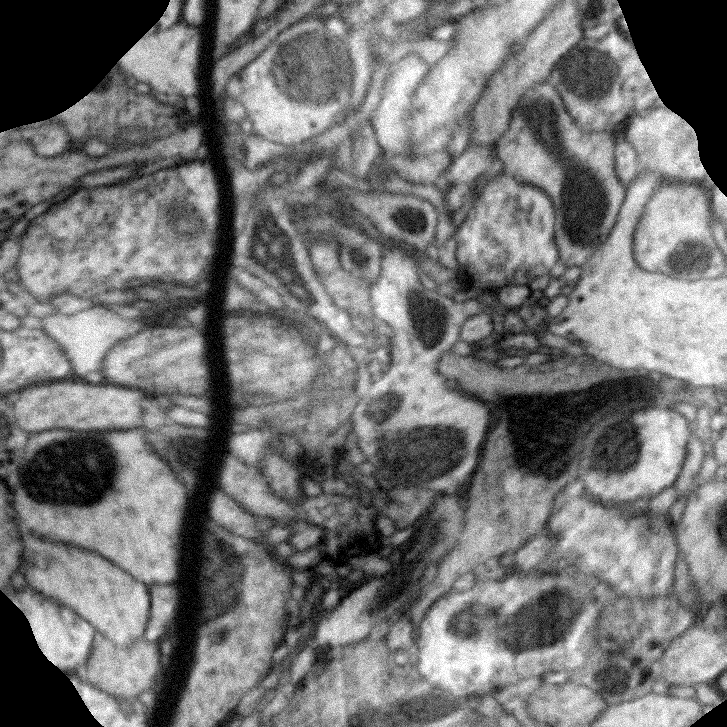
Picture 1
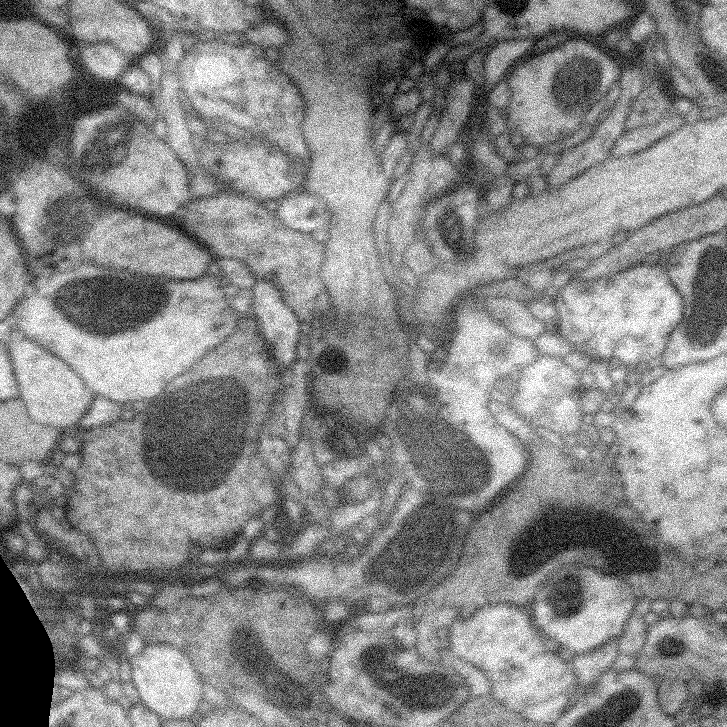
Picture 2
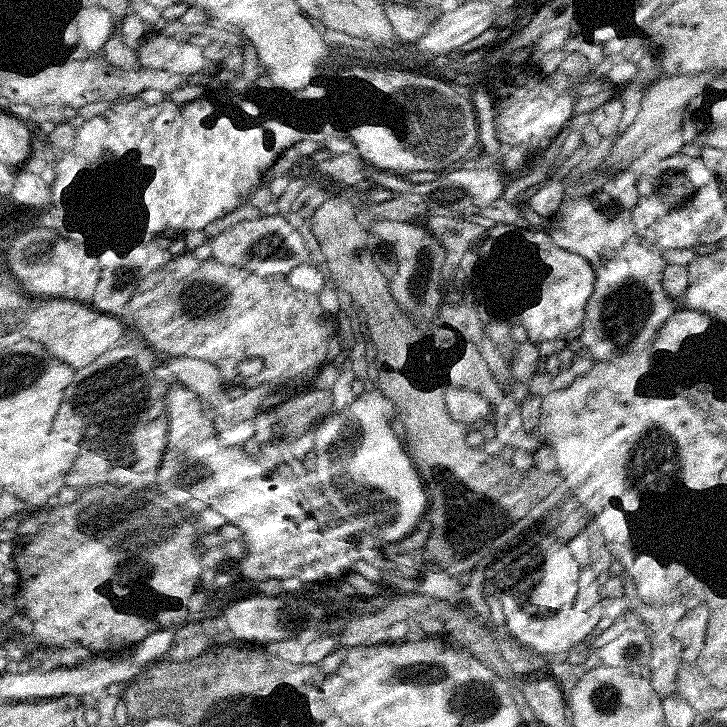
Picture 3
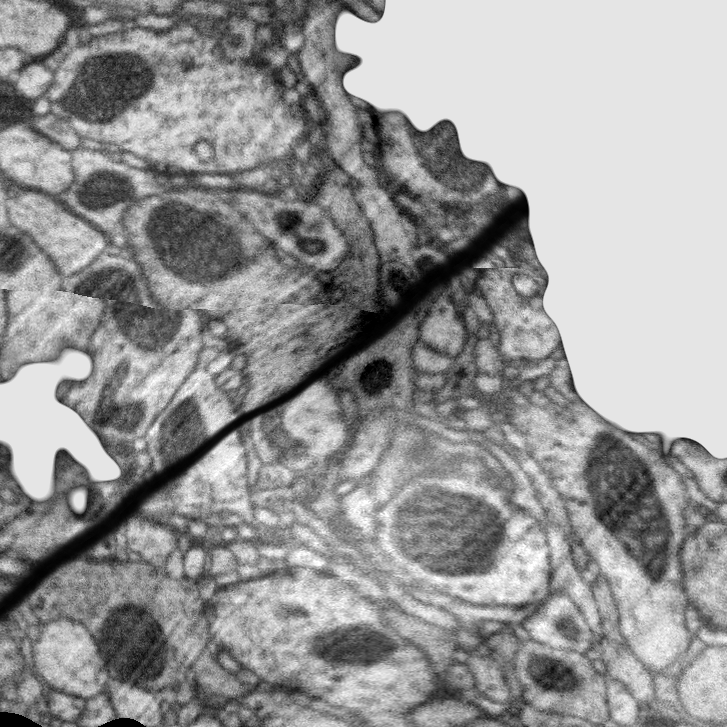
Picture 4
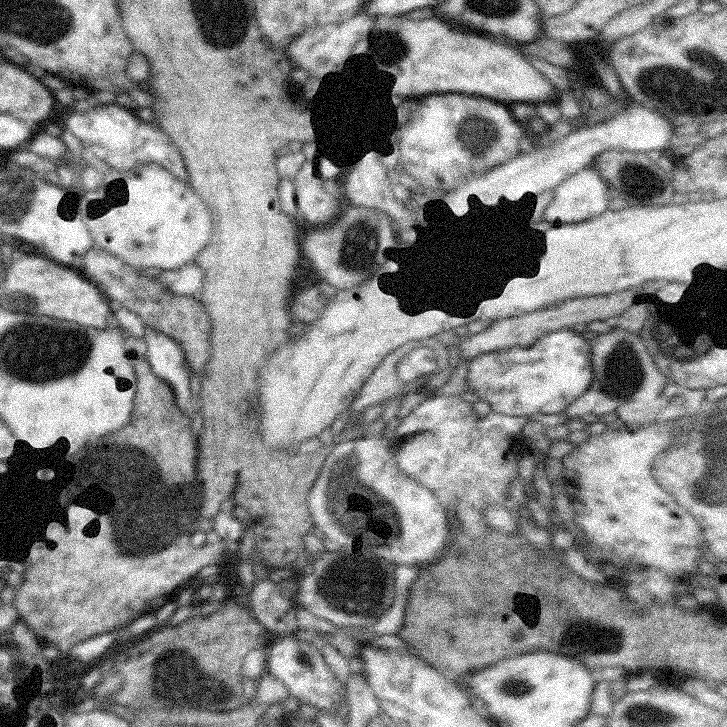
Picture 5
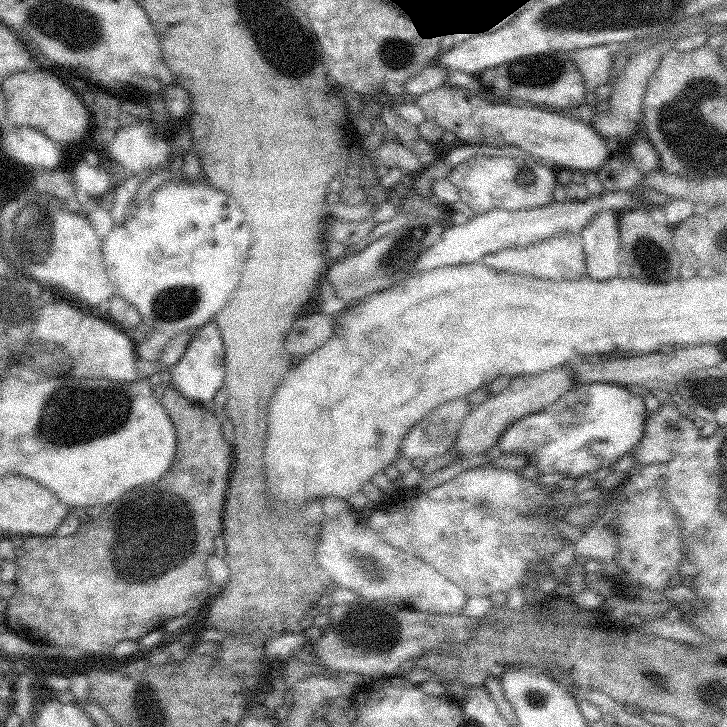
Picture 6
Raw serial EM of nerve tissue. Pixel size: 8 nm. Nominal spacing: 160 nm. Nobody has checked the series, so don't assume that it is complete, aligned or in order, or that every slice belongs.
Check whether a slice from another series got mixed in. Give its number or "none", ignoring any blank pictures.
none

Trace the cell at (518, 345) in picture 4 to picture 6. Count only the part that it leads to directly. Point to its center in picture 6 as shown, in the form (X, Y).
(586, 432)

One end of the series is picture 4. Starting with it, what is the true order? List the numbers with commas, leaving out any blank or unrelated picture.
4, 3, 1, 2, 5, 6

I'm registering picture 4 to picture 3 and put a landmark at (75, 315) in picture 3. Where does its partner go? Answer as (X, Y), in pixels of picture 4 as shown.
(55, 208)

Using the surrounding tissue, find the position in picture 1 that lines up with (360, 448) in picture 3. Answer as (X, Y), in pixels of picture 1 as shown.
(399, 418)

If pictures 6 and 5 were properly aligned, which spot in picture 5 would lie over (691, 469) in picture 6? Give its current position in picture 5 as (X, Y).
(666, 446)

